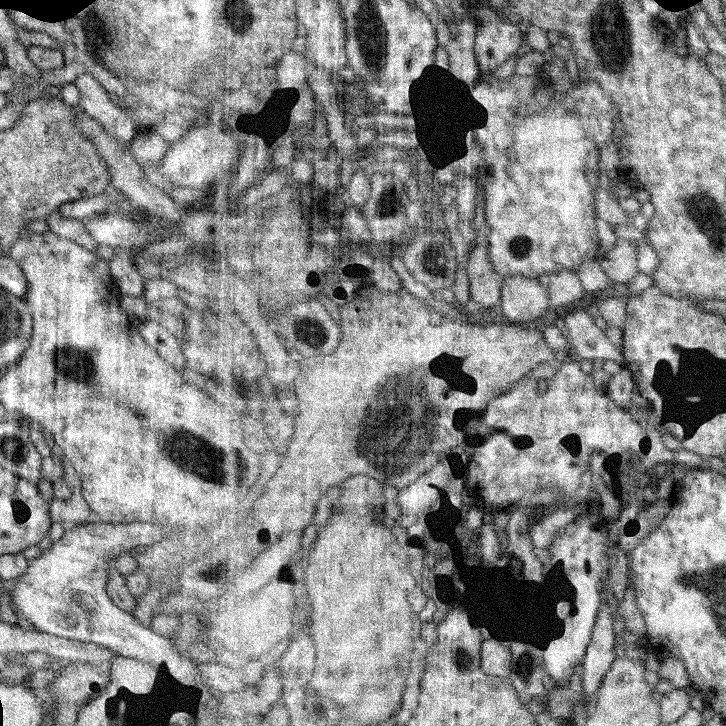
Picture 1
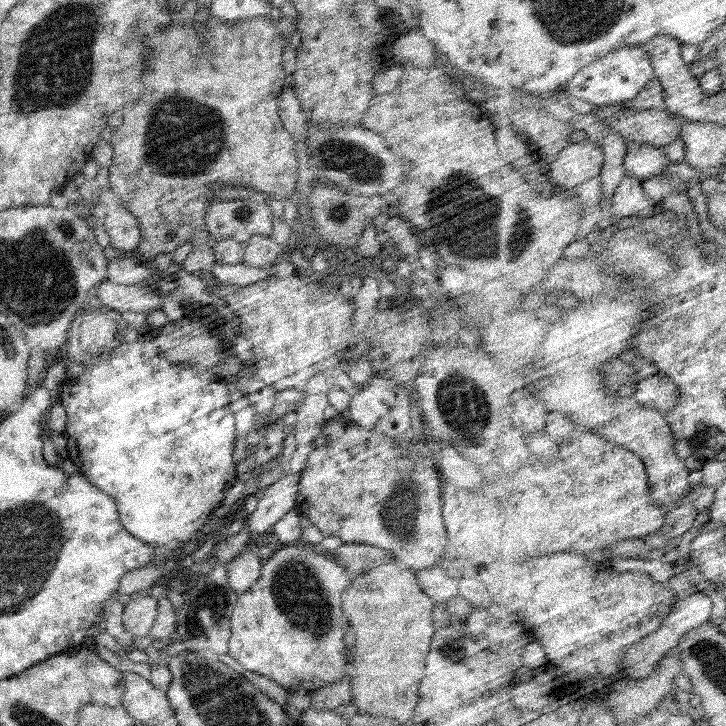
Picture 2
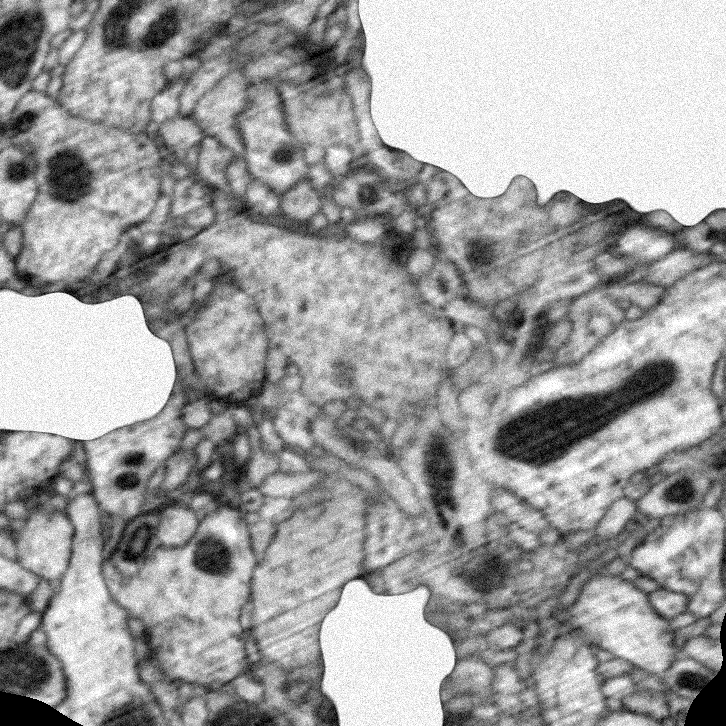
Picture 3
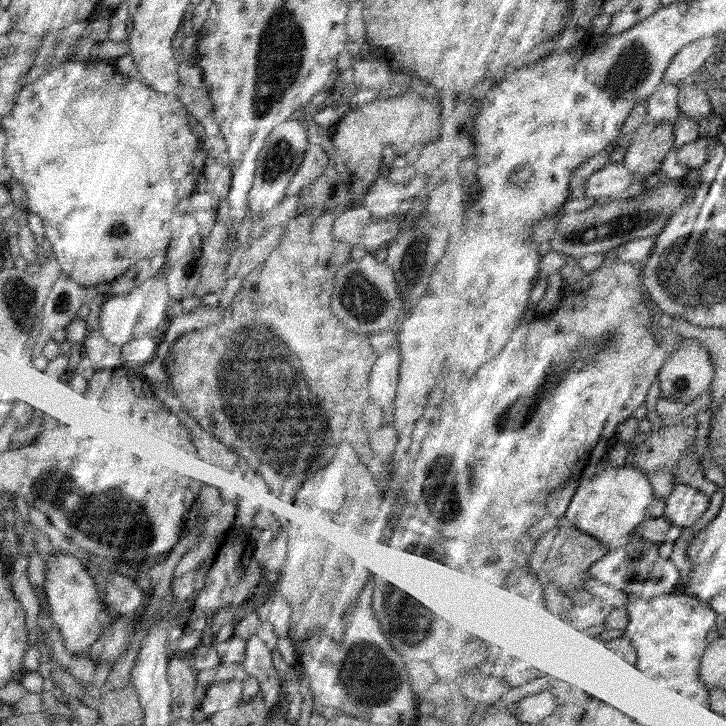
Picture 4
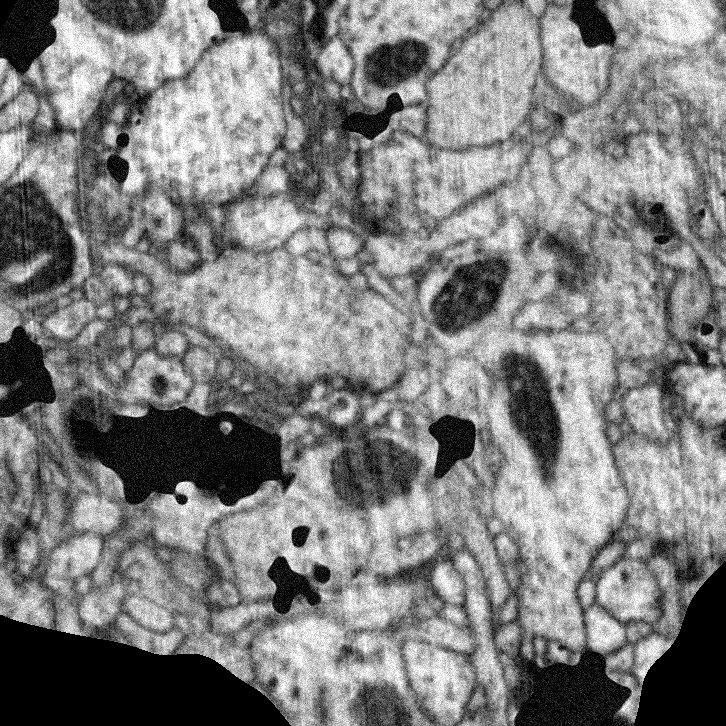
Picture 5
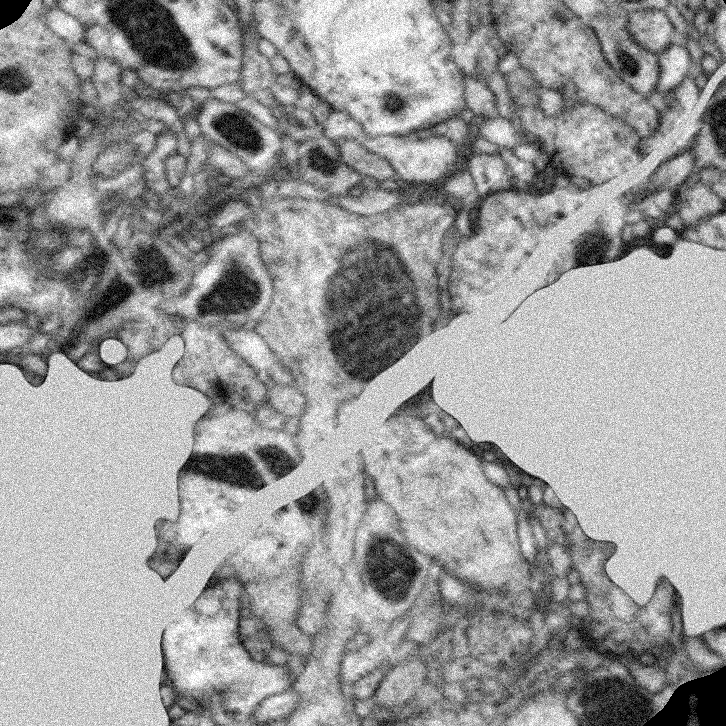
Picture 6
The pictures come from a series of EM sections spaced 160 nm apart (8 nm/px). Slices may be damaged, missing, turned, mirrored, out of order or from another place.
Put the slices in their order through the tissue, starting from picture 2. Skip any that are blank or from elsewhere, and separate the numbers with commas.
2, 5, 3, 1, 6, 4

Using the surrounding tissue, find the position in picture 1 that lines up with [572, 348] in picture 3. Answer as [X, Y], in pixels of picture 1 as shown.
[174, 354]

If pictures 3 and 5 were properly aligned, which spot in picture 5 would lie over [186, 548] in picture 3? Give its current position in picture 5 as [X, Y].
[361, 48]

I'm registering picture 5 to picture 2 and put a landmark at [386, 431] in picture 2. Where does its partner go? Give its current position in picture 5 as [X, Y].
[401, 253]

